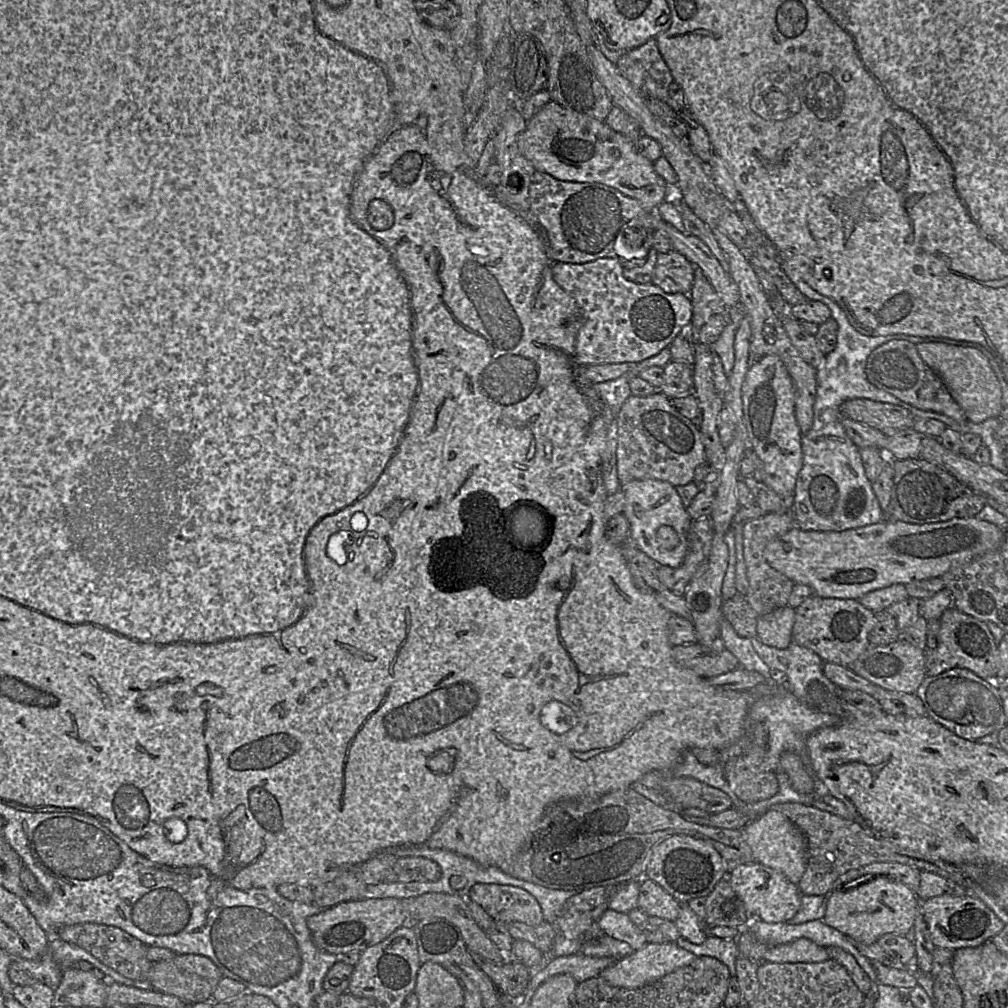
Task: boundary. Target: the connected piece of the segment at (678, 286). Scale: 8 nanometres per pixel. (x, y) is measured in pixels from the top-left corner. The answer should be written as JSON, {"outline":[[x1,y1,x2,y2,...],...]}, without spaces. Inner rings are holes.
{"outline":[[677,251,658,254,651,283,669,294,689,294,694,271,694,265]]}

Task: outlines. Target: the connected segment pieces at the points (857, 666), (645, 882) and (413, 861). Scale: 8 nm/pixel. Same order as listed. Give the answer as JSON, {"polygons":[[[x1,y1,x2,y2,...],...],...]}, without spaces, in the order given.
{"polygons":[[[899,638,887,645,869,646,852,664,851,669,886,690,915,693,925,678,925,652]],[[647,878,640,880,638,908,648,916,675,922,682,906,681,903,653,880]],[[424,857,397,858,384,882,436,881,441,876,439,865]]]}

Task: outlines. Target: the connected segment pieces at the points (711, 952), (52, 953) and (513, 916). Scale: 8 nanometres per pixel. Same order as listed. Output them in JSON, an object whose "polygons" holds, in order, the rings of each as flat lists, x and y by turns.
{"polygons":[[[708,935,705,942,701,945,693,944,680,937,675,943,698,957,706,956,720,960,729,968,731,977,735,976,736,963,739,958,736,937,724,940]],[[57,937,50,939,46,953,40,958,33,960,15,959,11,964,14,963,20,969,26,971,36,982,56,989,61,982,63,972,68,968,75,967,75,963,78,961,86,961,93,964,107,975,110,978,110,982,106,982,104,979,102,981,107,985,115,982,142,990,153,989,153,985,149,979,136,981,126,978,112,968,104,965,83,948,64,942]],[[477,883,469,890,467,898,480,905,492,919,506,925,512,922,539,925,544,920,536,898,516,886]]]}

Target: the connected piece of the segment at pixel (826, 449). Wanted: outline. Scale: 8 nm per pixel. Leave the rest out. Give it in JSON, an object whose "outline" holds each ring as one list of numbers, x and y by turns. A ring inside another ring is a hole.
{"outline":[[780,260,780,266,782,267,784,273,788,276,788,278,792,281,792,283,800,290,800,292,808,299,808,300,813,300,813,301,819,301,822,302,823,304,825,304,831,311,831,318,834,319,837,324,838,324,838,333,837,333,837,344,835,349,830,352,829,354,827,354,825,356,825,361,824,364,822,366,820,366,819,368,817,368,817,391,816,391,816,399,815,399,815,403,814,403,814,407,813,407,813,422,811,425,811,428,808,430,808,432,803,435,802,437,802,441,801,441,801,446,802,446,802,452,803,452,803,465,802,468,797,476,797,480,796,480,796,485,795,485,795,489,794,489,794,493,793,493,793,503,791,506,791,510,790,513,793,516,794,522,796,527,799,527,800,529,803,530,814,530,814,531,844,531,844,530,848,530,848,529,855,529,855,528,860,528,863,526,868,526,868,525,872,525,875,523,878,523,880,521,882,521,884,519,884,511,881,508,878,499,876,498,873,489,872,489,872,482,868,480,868,478,866,477,865,474,865,470,863,467,863,463,861,460,861,456,860,456,860,452,859,452,859,448,852,442,852,440,848,437,848,435,846,434,842,424,841,424,841,418,840,418,840,405,849,399,854,399,854,398,866,398,869,400,873,400,873,401,877,401,877,402,883,402,883,403,889,403,889,404,893,404,893,405,897,405,900,407,905,408,906,406,911,407,910,404,903,402,901,400,899,400,898,398,896,398,895,396,880,390,878,388,876,388,874,385,872,385,866,378,865,375,865,364,866,364,866,360,869,356,869,354,877,347,879,347,880,345,891,341,891,340,905,340,905,339,898,339,898,335,899,334,891,334,891,335,886,335,886,336,865,336,862,333,859,333,848,321,846,315,844,314,844,312,842,311,842,309,831,299,828,298,820,293,818,293,817,291,815,291,813,288,811,288,804,280,803,278,800,276,800,274,791,266,787,265,786,262,784,260]]}

